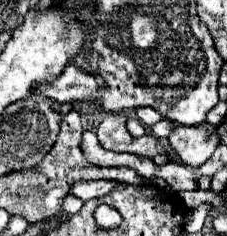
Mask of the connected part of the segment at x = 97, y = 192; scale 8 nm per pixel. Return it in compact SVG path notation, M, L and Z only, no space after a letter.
M82 180L82 182L74 182L70 186L70 194L86 202L86 200L100 198L100 196L108 194L108 190L112 190L114 186L118 186L118 182L112 182L112 180Z

